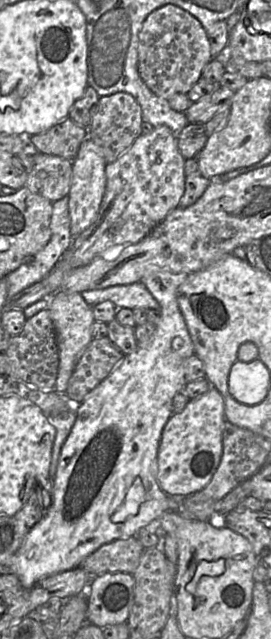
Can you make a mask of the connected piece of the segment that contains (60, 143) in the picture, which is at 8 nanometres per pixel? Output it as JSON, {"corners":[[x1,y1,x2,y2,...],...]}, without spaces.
{"corners":[[67,117,48,130,30,136,28,141,42,154,59,156,73,162,87,137,88,129]]}

